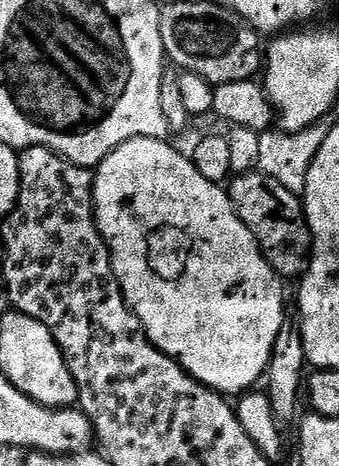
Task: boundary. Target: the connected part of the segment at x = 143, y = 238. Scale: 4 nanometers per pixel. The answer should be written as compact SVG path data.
M134 138L121 144L97 168L95 174L95 222L99 225L101 236L111 249L111 263L115 269L115 278L123 289L123 299L134 309L135 315L141 320L149 340L162 354L167 354L178 362L179 367L192 378L196 378L202 386L218 390L224 396L242 395L260 385L261 379L267 373L267 365L273 352L273 344L277 340L277 332L281 332L281 324L285 317L283 310L284 279L276 274L267 262L259 241L249 232L249 228L239 218L239 213L232 204L228 191L222 185L205 180L195 167L194 161L187 158L179 150L170 146L170 141L157 138Z

